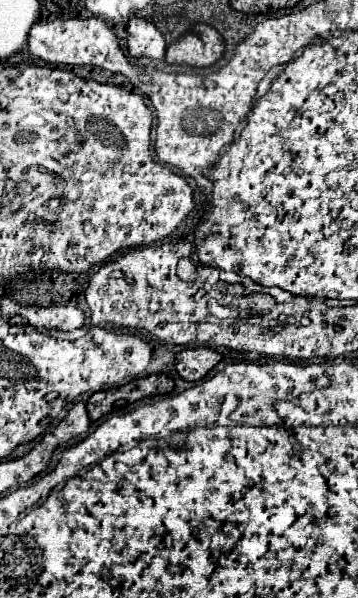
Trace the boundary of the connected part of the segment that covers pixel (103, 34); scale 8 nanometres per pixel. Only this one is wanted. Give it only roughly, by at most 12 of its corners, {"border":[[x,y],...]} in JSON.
{"border":[[101,18],[37,22],[31,54],[133,78]]}

